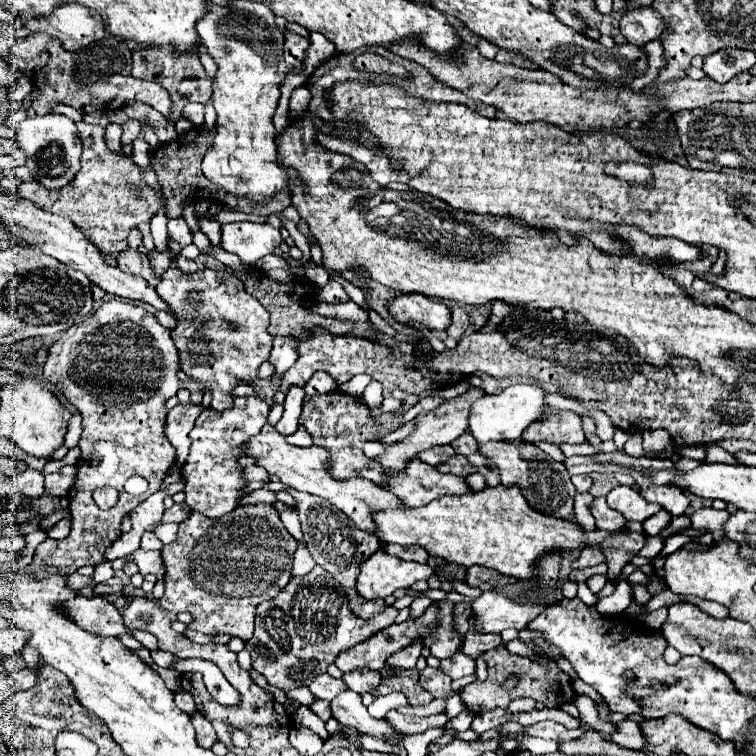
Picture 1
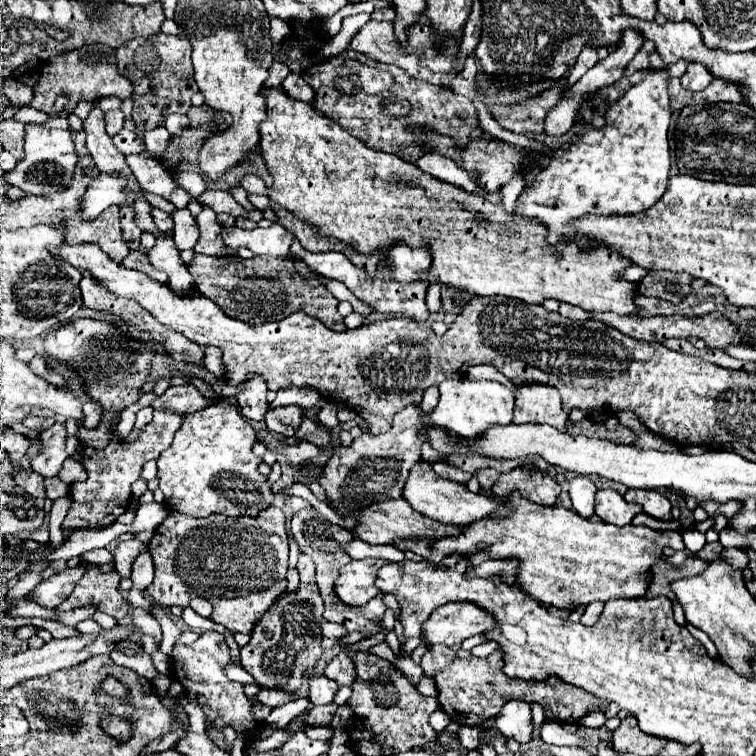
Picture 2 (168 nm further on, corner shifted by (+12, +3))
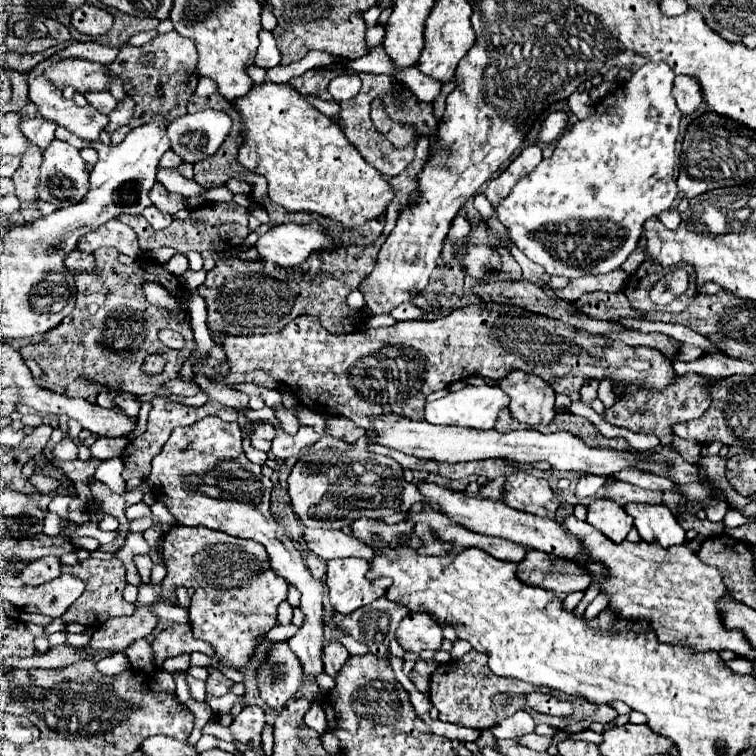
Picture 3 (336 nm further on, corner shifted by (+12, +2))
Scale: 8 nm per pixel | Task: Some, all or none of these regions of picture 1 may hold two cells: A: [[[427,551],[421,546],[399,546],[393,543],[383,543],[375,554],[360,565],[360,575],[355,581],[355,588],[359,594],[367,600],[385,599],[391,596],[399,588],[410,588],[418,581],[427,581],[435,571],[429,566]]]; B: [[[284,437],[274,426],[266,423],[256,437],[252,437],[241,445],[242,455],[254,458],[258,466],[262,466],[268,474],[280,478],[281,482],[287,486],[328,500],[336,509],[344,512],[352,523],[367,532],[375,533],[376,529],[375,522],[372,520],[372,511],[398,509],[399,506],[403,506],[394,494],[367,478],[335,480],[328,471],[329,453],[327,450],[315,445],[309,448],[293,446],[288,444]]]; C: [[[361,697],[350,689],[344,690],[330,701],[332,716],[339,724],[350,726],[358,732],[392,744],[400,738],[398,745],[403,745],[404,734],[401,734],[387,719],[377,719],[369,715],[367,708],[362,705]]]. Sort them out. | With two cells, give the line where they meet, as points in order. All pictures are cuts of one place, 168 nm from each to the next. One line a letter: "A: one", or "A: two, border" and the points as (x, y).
A: two, border (381, 546), (394, 555), (425, 564)
B: one
C: one

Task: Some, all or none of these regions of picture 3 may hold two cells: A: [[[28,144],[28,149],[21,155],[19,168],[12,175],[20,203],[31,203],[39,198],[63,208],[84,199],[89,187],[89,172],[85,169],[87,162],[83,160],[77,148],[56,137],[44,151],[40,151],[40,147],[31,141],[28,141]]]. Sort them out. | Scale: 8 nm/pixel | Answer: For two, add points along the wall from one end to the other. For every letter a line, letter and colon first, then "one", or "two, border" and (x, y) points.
A: two, border (42, 151), (38, 170), (38, 197)

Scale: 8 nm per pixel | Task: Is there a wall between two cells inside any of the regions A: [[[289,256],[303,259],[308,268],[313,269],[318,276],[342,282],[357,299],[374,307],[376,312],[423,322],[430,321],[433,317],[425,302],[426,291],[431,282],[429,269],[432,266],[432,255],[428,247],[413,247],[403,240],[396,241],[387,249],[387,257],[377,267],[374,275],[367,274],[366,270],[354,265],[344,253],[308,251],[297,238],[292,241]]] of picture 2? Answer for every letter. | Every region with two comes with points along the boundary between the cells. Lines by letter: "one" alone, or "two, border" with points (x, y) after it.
A: one

